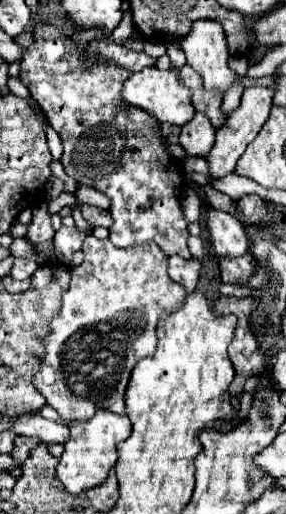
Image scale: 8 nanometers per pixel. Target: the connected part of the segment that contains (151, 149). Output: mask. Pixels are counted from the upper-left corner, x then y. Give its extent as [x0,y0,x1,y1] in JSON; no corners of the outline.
[19,24,191,258]

